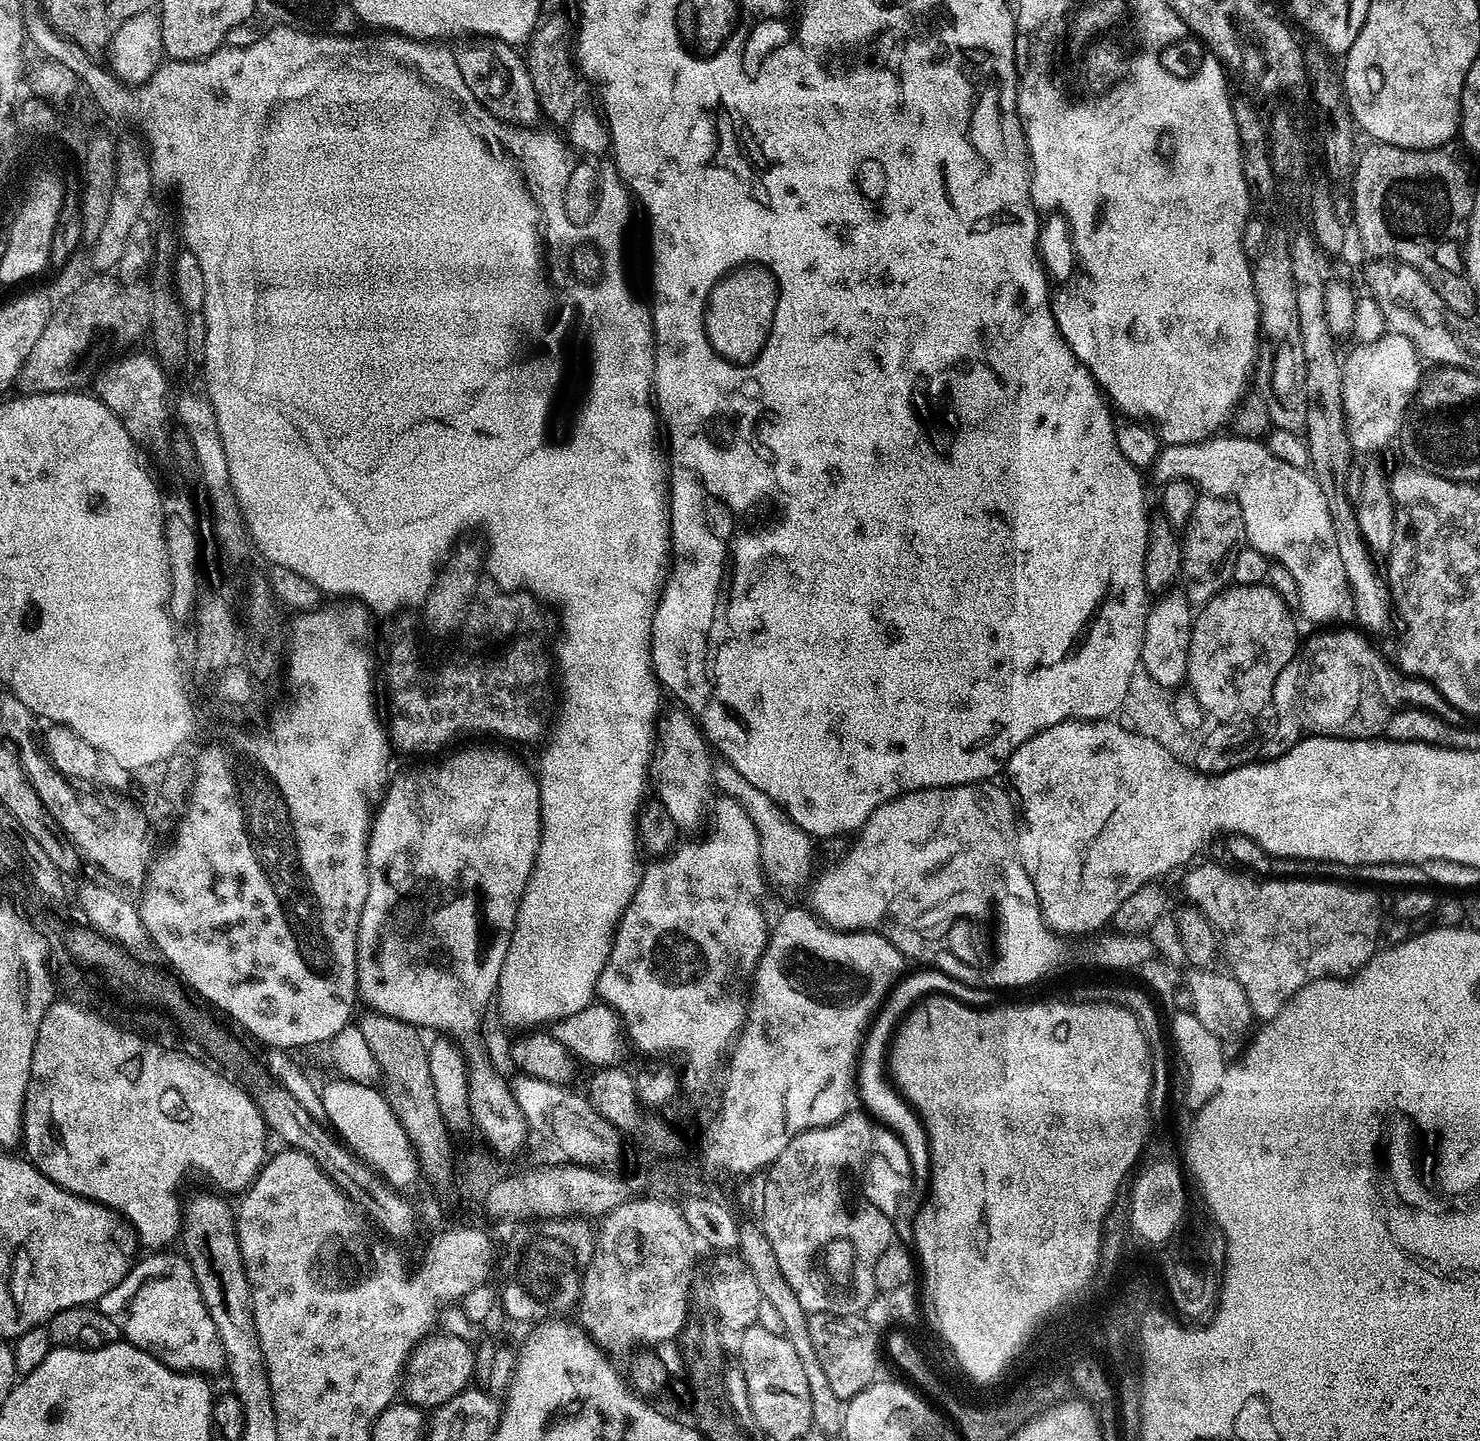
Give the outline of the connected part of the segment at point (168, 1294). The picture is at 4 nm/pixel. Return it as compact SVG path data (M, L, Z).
M160 1250L148 1254L145 1260L137 1259L124 1283L107 1292L98 1307L118 1326L127 1343L161 1360L167 1368L185 1374L225 1371L224 1351L214 1318L210 1318L202 1302L198 1282L183 1255Z

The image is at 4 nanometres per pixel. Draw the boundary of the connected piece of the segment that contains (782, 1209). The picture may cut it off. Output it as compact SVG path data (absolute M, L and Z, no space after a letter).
M827 1127L811 1128L795 1136L790 1142L790 1146L786 1146L786 1150L782 1150L782 1154L778 1154L776 1161L768 1165L762 1176L765 1190L764 1201L758 1208L759 1223L763 1227L766 1238L770 1240L770 1245L774 1248L774 1255L781 1266L786 1282L790 1284L790 1290L794 1290L794 1294L798 1294L798 1302L802 1302L802 1306L809 1314L814 1312L829 1312L839 1316L863 1314L866 1306L870 1305L870 1300L874 1299L878 1293L874 1266L878 1262L879 1256L882 1255L882 1250L886 1250L886 1246L893 1243L894 1233L892 1223L887 1220L885 1214L882 1214L882 1210L878 1210L878 1206L871 1204L864 1196L862 1181L856 1177L856 1172L864 1172L864 1168L844 1168L844 1156L832 1156L832 1132Z

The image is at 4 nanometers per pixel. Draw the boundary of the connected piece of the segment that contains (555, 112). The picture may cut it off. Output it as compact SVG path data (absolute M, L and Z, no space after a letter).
M560 12L549 17L547 15L529 37L525 47L526 52L524 50L526 68L533 79L540 111L554 123L560 124L556 126L567 125L574 106L578 103L578 95L576 96L578 72L571 48L575 30L573 17L571 20Z

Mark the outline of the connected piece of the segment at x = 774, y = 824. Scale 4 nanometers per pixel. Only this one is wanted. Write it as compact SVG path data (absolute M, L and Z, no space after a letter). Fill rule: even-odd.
M720 762L715 765L714 784L719 791L720 788L724 791L727 799L738 801L746 814L750 814L750 822L754 822L754 830L758 830L760 862L767 879L784 888L792 888L804 879L807 881L808 871L812 868L813 837L803 832L770 797L762 794L762 790L750 786L750 782L746 782L746 778L742 778L742 774L738 774L731 764Z

